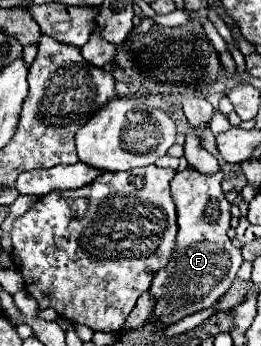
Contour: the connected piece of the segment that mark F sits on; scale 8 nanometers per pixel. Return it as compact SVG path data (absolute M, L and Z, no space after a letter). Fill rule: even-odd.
M183 169L171 179L171 195L177 205L177 247L171 261L153 277L151 293L155 293L155 323L177 323L213 303L231 287L239 265L241 249L227 237L231 221L231 203L225 199L221 183L225 173L203 175L197 169Z

